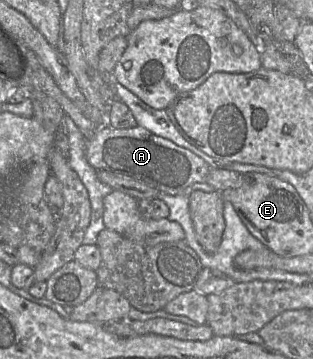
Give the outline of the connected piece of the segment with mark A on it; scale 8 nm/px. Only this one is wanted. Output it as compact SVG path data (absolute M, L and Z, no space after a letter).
M109 125L98 127L94 135L86 140L85 154L89 164L97 170L106 170L132 177L157 189L161 193L169 195L187 194L187 189L193 184L206 183L208 174L212 169L204 159L192 151L178 146L167 138L155 135L138 125L126 129L113 128Z

